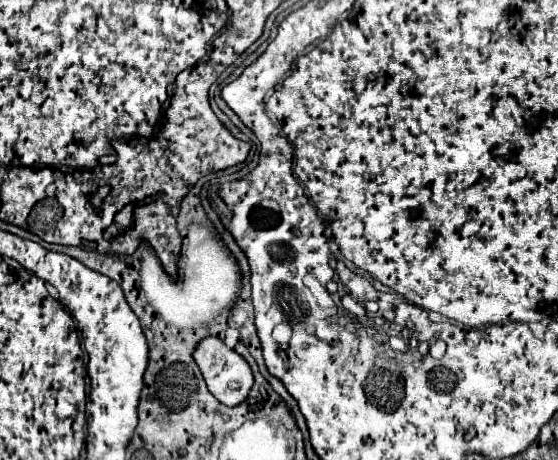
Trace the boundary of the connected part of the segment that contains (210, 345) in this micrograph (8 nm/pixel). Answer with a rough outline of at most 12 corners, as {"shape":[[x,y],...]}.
{"shape":[[219,338],[195,350],[209,392],[241,404],[253,386],[247,360]]}

